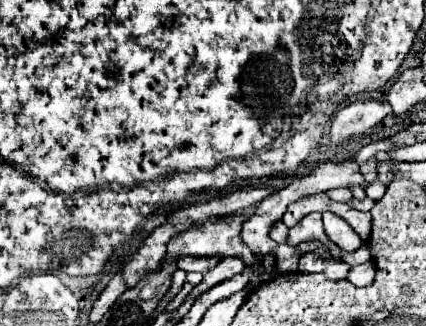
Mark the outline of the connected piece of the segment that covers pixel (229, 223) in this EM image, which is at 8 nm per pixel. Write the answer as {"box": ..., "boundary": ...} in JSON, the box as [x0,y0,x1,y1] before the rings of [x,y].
{"box":[162,215,262,267],"boundary":[[[234,215],[232,219],[226,217],[224,221],[218,221],[218,223],[206,223],[204,227],[194,227],[194,229],[188,229],[184,231],[182,235],[178,235],[176,239],[172,239],[168,243],[168,253],[166,253],[166,259],[162,263],[162,267],[172,267],[178,263],[180,257],[238,257],[242,259],[248,267],[254,267],[254,265],[260,265],[262,259],[252,255],[252,251],[242,243],[240,239],[240,227],[244,223],[244,215]]]}

